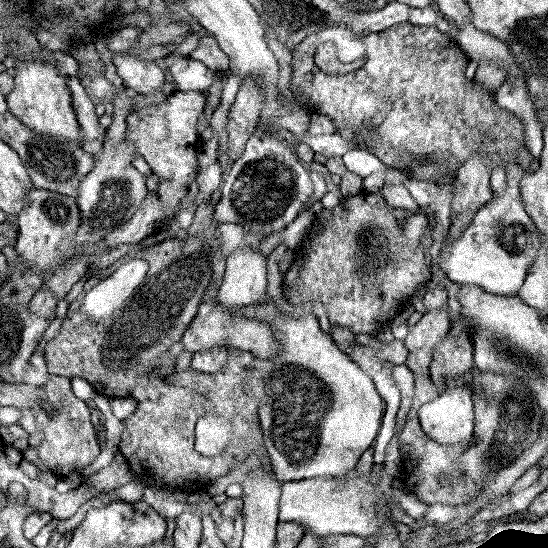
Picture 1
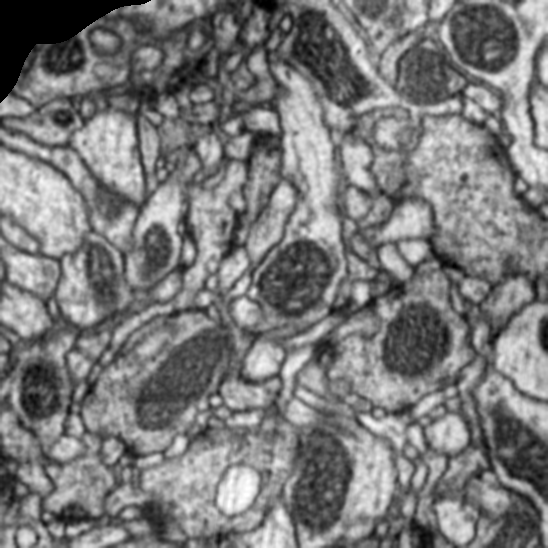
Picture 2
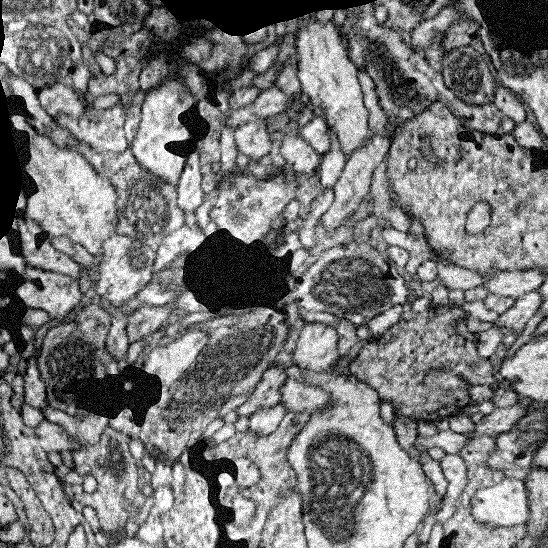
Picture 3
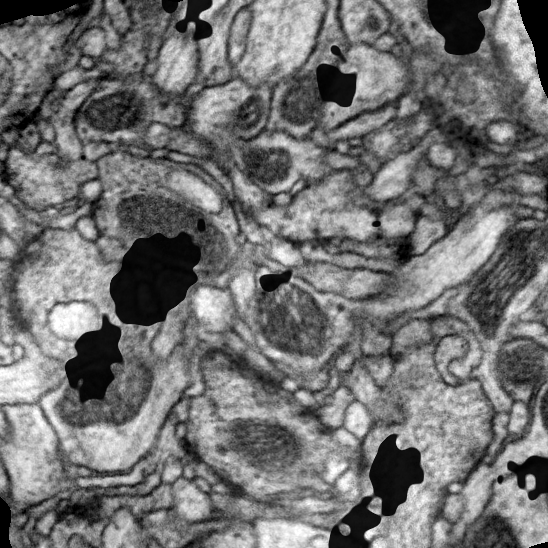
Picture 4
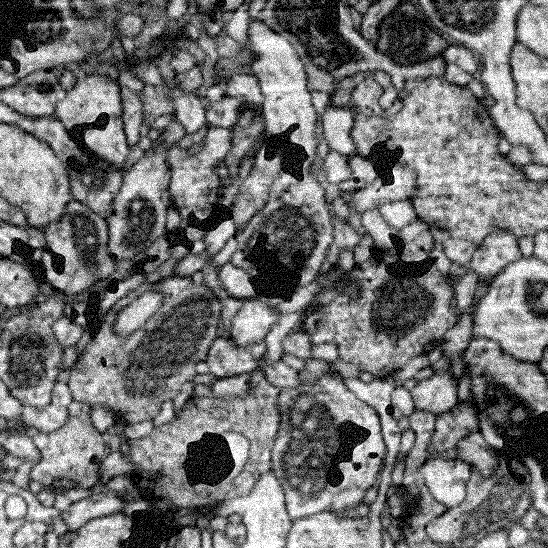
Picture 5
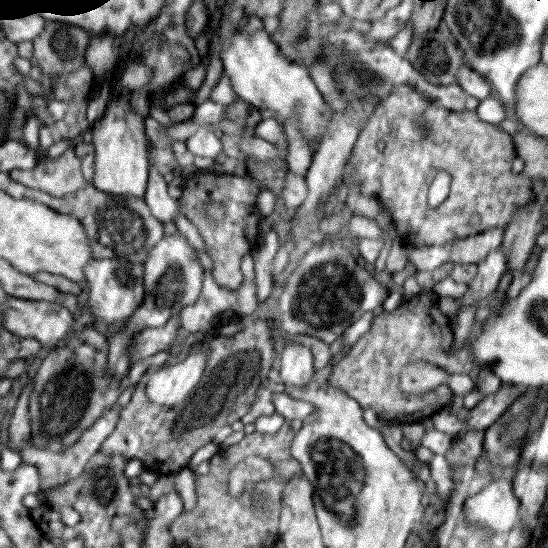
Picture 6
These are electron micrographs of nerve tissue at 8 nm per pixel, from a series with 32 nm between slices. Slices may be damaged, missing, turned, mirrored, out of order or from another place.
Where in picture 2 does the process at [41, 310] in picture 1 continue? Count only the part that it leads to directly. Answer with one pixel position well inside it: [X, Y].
[79, 367]

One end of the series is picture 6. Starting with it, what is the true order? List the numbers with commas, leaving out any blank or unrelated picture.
6, 3, 1, 4, 5, 2

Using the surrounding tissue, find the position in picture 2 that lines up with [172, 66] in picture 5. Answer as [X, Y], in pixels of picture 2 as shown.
[191, 98]

